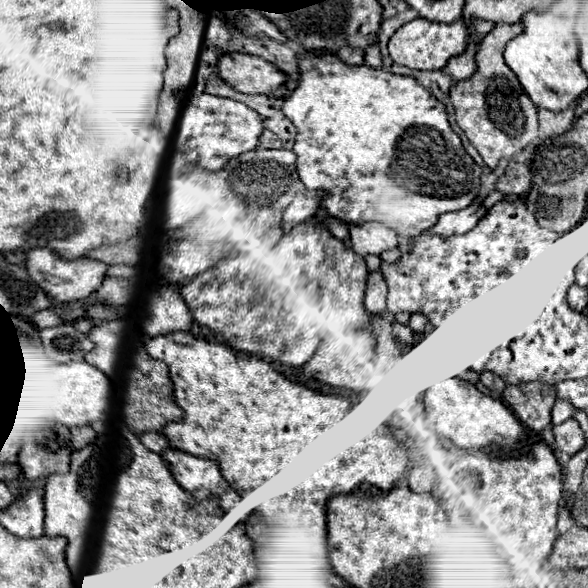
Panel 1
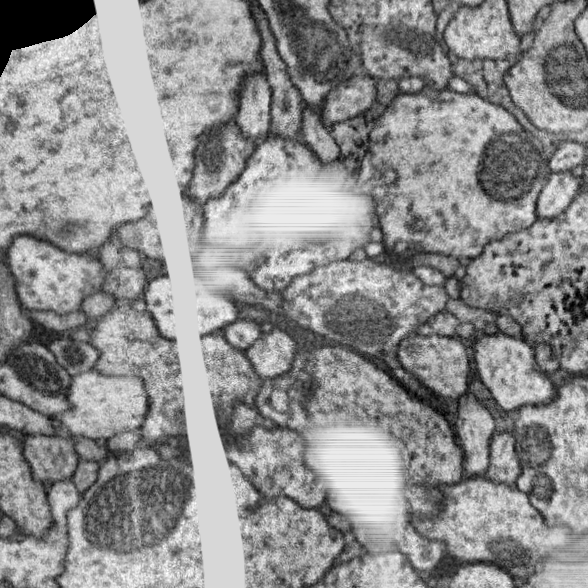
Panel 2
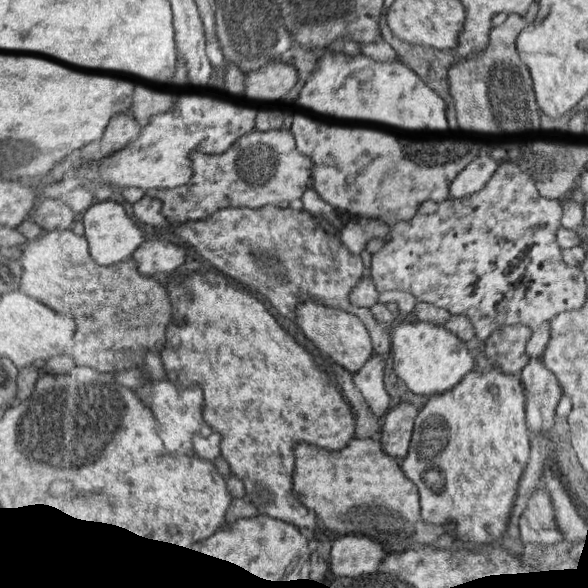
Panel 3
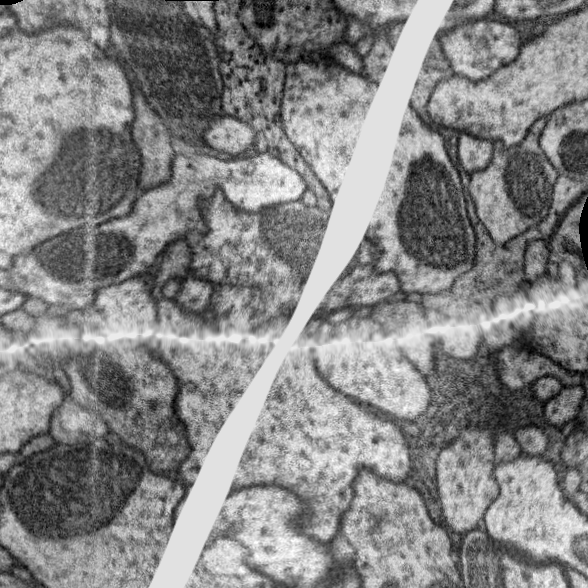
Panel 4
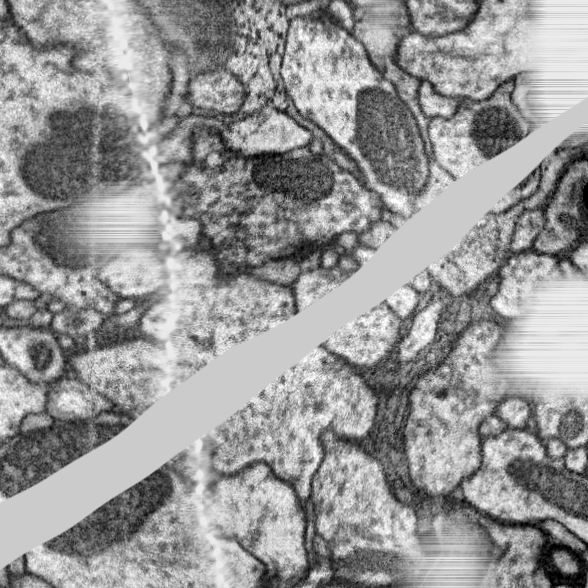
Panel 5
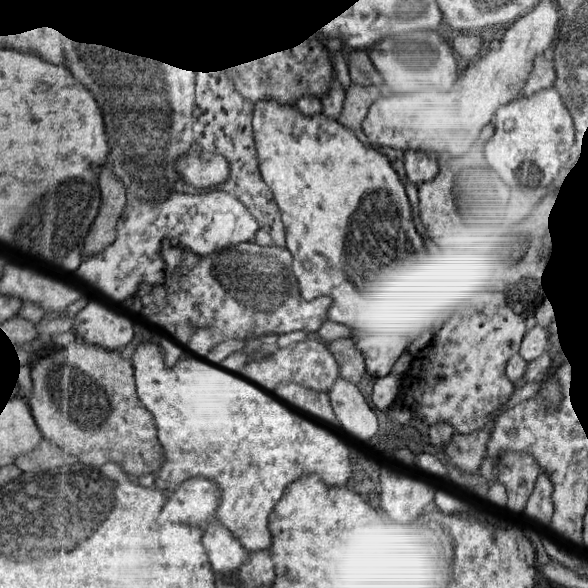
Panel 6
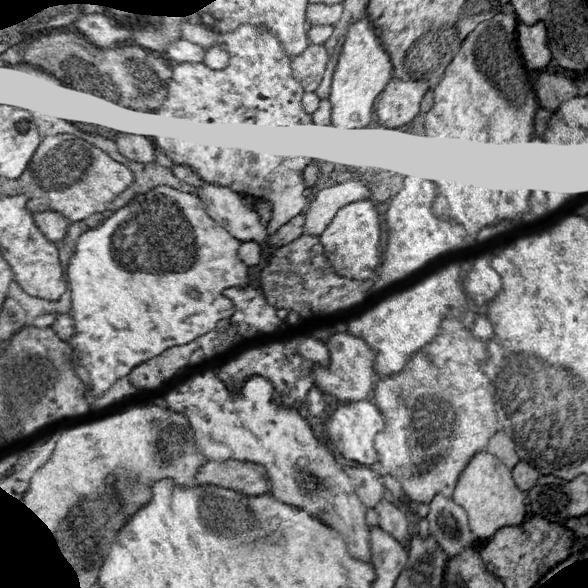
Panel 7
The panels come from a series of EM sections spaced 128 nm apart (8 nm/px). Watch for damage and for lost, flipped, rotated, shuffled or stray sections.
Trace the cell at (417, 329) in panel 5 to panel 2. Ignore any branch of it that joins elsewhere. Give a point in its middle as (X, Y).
(563, 187)

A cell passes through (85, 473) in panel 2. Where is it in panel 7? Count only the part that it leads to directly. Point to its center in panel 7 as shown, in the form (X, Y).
(526, 476)

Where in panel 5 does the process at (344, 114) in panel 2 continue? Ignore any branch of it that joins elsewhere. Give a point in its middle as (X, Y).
(221, 91)

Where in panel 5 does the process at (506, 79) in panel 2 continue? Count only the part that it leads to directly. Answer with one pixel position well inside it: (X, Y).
(485, 140)

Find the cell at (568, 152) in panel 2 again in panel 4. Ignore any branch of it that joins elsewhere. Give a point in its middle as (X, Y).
(538, 253)

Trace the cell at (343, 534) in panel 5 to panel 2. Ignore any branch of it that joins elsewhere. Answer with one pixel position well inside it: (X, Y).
(485, 522)

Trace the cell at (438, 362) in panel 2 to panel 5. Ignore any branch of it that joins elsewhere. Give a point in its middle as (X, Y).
(362, 329)

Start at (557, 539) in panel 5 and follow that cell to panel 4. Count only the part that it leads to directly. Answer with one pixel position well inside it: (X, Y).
(583, 587)

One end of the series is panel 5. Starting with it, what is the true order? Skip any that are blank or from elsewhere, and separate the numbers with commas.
5, 4, 6, 7, 1, 3, 2

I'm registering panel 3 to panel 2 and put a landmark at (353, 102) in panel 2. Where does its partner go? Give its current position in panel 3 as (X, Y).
(284, 86)

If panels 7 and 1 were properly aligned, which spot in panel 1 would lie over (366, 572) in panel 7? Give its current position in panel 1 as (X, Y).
(61, 256)

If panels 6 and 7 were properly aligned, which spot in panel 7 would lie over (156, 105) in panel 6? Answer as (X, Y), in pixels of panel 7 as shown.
(107, 466)

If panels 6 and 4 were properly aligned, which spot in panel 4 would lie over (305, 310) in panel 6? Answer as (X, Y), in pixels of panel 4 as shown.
(364, 286)

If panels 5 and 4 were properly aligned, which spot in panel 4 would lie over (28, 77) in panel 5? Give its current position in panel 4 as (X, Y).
(27, 85)

